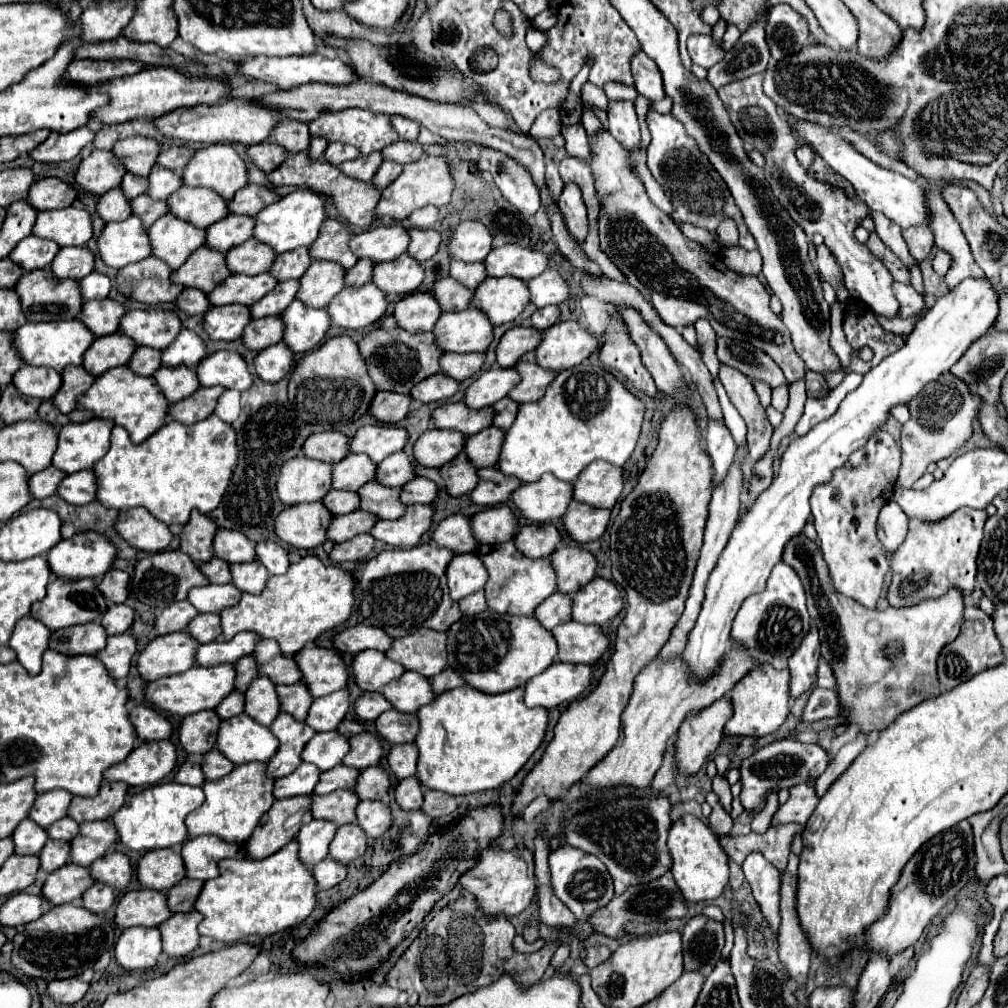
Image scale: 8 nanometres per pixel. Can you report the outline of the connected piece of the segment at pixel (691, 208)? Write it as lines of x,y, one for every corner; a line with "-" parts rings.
652,109
646,115
646,123
652,135
652,141
648,145
648,169
676,207
672,219
676,223
688,221
708,231
716,231
724,217
740,221
740,209
736,207
726,183
714,171
708,157
698,149
696,141
684,131
684,125
676,117
660,115

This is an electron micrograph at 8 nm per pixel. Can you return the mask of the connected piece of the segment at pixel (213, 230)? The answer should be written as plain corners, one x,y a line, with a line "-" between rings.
230,213
228,217
220,219
220,223
214,223
212,227
206,229
208,233
206,245
226,253
232,247
248,241
254,235
254,225
256,225
254,217

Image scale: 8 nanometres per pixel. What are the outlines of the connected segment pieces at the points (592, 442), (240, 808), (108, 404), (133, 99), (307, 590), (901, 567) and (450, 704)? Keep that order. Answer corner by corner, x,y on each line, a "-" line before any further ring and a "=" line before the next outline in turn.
582,363
558,373
558,377
548,387
546,395
540,401
520,405
514,425
506,431
504,447
500,453
498,469
504,475
516,475
520,481
530,483
538,481
544,473
554,473
558,479
574,483
576,477
596,459
610,461
614,465
624,465
638,443
642,419
646,405
632,395
610,371
598,363
=
248,763
234,767
232,773
228,773
222,779
206,781
204,783
206,801
188,815
186,825
190,837
198,835
220,835
222,839
228,839
230,843
246,843
258,825
260,817
272,807
274,803
274,777
266,775
264,763
=
122,365
100,375
96,383
84,395
80,395
80,407
94,411
96,417
112,419
116,425
124,427
130,433
130,439
134,443
142,443
168,421
170,401
160,391
156,379
136,375
128,365
=
150,67
138,71
134,77
118,77
102,85
108,93
110,101
106,107
100,107
92,113
92,119
98,119
106,125
110,123
124,123
132,119
150,119
166,115
180,107
196,107
198,103
220,103
220,99
226,99
230,93
228,83
216,83
214,79
192,79
186,75
180,75
180,71
168,71
160,67
=
306,555
294,563
288,575
270,577
268,587
260,595
244,593
240,603
220,613
222,639
230,641
236,633
254,631
264,639
276,639
286,655
296,655
308,643
316,641
322,633
346,623
354,611
354,585
352,571
340,565
324,565
316,555
=
962,507
956,515
942,519
940,523
916,523
910,519
910,531
906,541
890,559
892,583
888,587
890,607
910,607
924,599
936,599
950,589
958,589
964,597
972,593
976,581
976,555
980,549
984,511
=
464,685
438,695
434,703
420,707
416,715
420,719
420,735
416,737
420,751
418,779
426,789
446,791
456,797
508,783
540,747
548,725
548,709
526,707
522,687
488,695

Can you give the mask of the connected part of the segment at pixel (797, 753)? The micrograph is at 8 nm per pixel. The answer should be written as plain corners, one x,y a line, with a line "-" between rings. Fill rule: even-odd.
782,739
782,741
774,741
766,747
762,747
760,751
756,751
754,755
750,755
748,759
742,761
740,767
740,775
742,775
742,793
740,793
740,801
744,805
746,811
754,811
772,791
778,791
782,787
790,789
792,785
804,783
804,781
816,781
828,767
830,763
830,755
816,743
800,743
794,739

